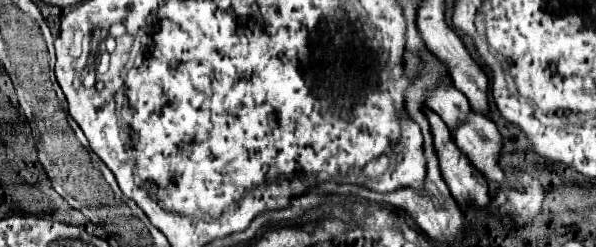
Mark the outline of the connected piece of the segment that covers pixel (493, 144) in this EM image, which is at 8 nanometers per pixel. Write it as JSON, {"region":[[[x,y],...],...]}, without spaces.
{"region":[[[471,112],[467,122],[455,130],[455,140],[459,150],[473,162],[477,170],[485,174],[487,180],[505,180],[505,172],[499,166],[503,140],[497,126],[489,118]]]}

